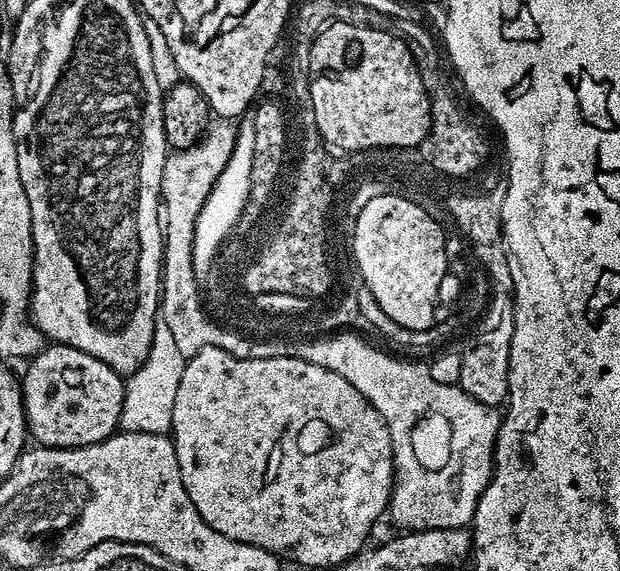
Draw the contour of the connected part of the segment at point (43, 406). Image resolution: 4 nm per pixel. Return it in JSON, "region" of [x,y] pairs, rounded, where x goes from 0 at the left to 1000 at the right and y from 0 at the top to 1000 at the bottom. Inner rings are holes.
{"region":[[[76,602],[42,641],[44,650],[34,655],[37,720],[48,765],[58,767],[61,779],[148,781],[194,751],[202,662],[176,637],[116,606]]]}

